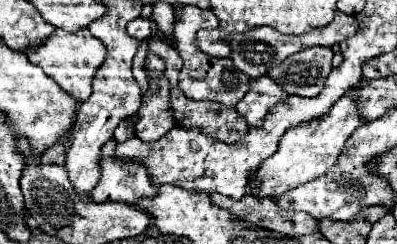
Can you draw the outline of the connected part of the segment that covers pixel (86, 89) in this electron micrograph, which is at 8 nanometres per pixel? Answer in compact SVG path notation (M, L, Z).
M56 28L50 40L46 40L46 44L26 50L26 56L32 64L40 66L50 78L54 78L70 96L84 102L92 92L94 72L106 60L106 46L98 38L94 38L90 32L72 34L72 32L62 32L60 28Z

